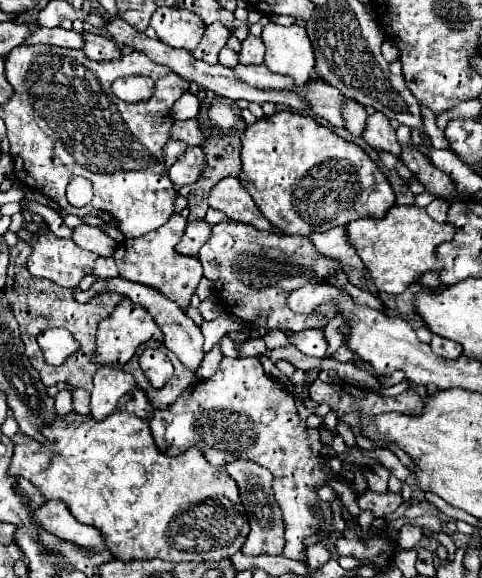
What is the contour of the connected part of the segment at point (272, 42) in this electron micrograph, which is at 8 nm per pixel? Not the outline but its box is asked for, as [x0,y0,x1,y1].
[262,23,316,87]

